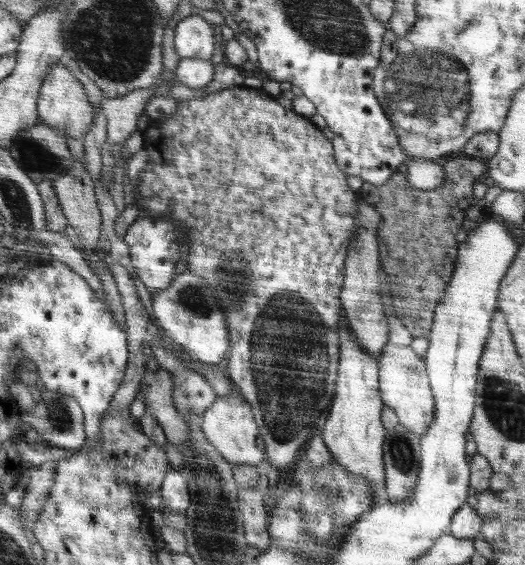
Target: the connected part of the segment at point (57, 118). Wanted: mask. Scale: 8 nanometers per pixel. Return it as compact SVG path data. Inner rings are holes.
M60 61L53 65L49 75L44 80L39 97L39 110L43 123L56 128L58 131L66 131L71 137L83 139L93 127L96 117L94 117L94 107L88 99L86 87L82 81L68 69L66 61Z

